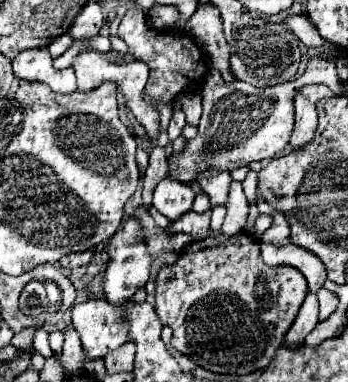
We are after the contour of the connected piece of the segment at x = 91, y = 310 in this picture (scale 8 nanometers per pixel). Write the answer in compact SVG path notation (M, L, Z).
M95 298L85 304L75 304L71 314L73 326L81 336L83 350L91 360L105 358L129 340L129 326L123 310L119 306L111 306L107 300Z

